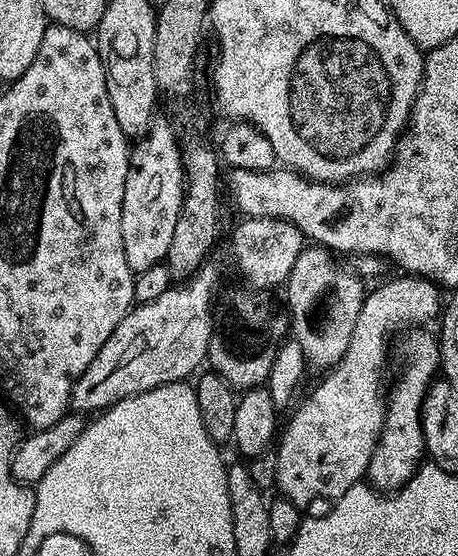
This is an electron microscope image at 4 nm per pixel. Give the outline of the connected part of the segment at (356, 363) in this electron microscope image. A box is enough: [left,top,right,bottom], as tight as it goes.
[275,276,442,508]

